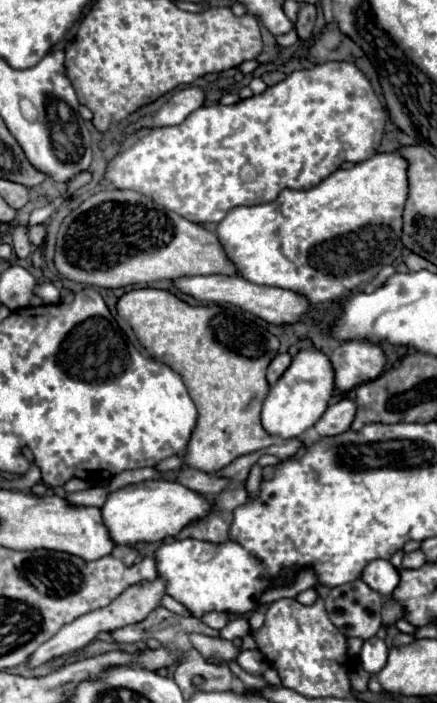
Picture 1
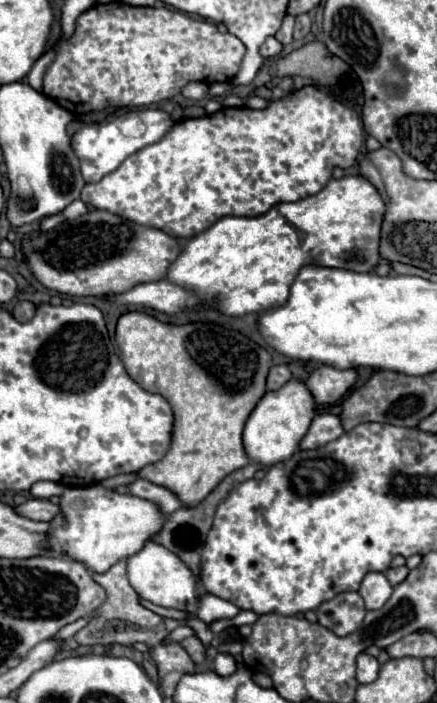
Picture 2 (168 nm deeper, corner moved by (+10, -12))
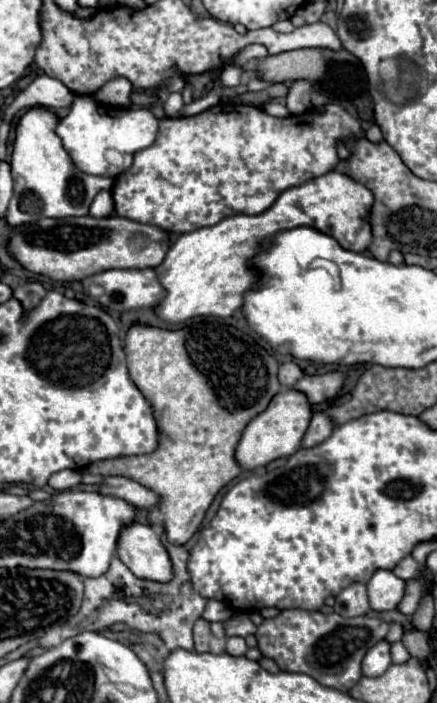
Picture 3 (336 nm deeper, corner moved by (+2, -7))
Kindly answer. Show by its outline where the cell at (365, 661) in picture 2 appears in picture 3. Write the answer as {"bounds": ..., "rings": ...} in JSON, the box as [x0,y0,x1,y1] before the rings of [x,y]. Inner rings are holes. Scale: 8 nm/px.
{"bounds":[362,641,392,677],"rings":[[[380,641],[362,659],[362,673],[366,677],[378,677],[378,675],[382,675],[386,671],[386,667],[390,663],[392,663],[390,661],[390,645],[386,641]]]}

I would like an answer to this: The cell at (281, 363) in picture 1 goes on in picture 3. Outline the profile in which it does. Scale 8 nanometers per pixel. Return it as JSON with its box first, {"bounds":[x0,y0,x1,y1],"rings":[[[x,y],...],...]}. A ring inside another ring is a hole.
{"bounds":[278,361,304,389],"rings":[[[288,361],[288,363],[282,363],[282,365],[280,365],[278,379],[280,379],[280,383],[282,383],[284,389],[294,387],[294,383],[296,383],[298,379],[302,379],[302,377],[304,377],[304,373],[302,373],[302,369],[300,369],[294,361]]]}

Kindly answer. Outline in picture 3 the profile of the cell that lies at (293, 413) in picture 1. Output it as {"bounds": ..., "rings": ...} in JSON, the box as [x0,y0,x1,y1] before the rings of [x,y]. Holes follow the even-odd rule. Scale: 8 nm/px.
{"bounds":[236,389,312,469],"rings":[[[288,389],[284,393],[274,395],[274,399],[266,407],[266,411],[258,413],[244,429],[242,439],[236,447],[236,461],[244,469],[256,469],[256,467],[272,463],[274,459],[294,455],[302,445],[310,419],[312,419],[312,407],[310,407],[310,401],[306,399],[306,395],[302,395],[302,391]]]}

